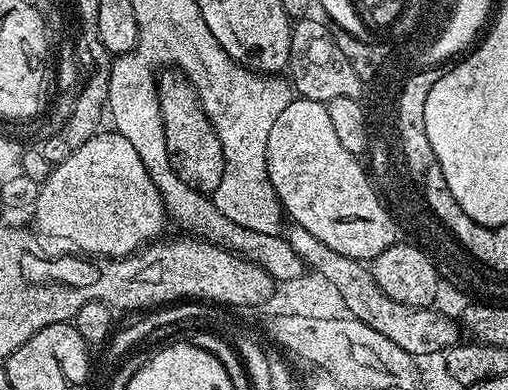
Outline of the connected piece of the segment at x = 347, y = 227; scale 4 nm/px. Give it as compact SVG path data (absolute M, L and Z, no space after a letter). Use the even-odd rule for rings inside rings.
M293 98L292 103L282 109L278 121L274 121L274 129L270 129L266 157L268 180L274 193L280 198L280 206L284 208L287 218L295 226L314 233L314 237L318 237L318 241L323 241L325 245L330 245L330 249L351 259L371 261L397 242L398 224L392 211L378 194L377 188L372 188L365 164L360 164L361 160L349 153L342 141L338 141L325 104Z

